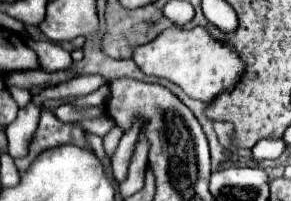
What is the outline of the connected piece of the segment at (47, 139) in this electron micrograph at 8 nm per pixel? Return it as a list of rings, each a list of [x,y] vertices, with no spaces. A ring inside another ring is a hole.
[[[42,110],[40,116],[40,124],[32,136],[32,142],[28,146],[28,154],[22,158],[16,158],[16,166],[18,170],[28,168],[28,164],[36,158],[36,154],[40,154],[44,148],[56,146],[56,144],[76,144],[76,146],[86,146],[88,142],[84,138],[84,130],[76,128],[74,124],[64,124],[60,122],[50,110]]]

